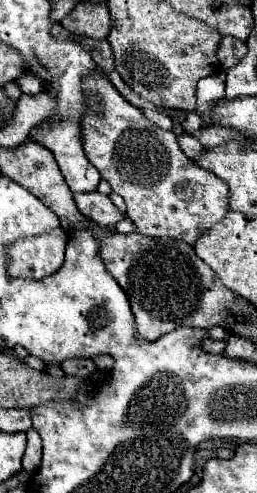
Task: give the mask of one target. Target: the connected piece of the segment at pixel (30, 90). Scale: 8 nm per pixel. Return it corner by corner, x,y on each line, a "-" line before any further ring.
29,72
19,76
17,84
19,84
21,92
25,92
25,94
39,94
39,92
43,92
43,82
37,76
31,76

